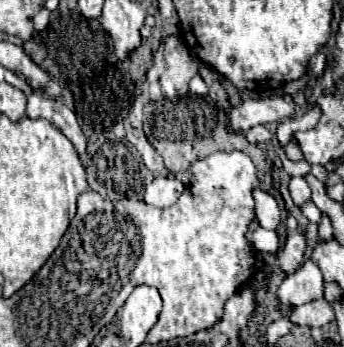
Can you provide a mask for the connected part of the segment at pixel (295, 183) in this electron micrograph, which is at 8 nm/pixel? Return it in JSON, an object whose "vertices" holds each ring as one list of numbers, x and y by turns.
{"vertices":[[291,177,289,181,289,193,293,197,293,203,297,207,303,207,307,201,311,201,311,189,303,177]]}

